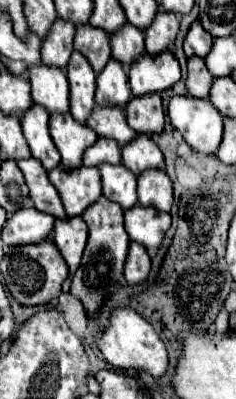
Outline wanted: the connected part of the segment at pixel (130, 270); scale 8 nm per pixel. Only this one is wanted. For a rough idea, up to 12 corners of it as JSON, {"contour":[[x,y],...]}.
{"contour":[[131,241],[123,275],[137,285],[149,275],[149,253]]}

